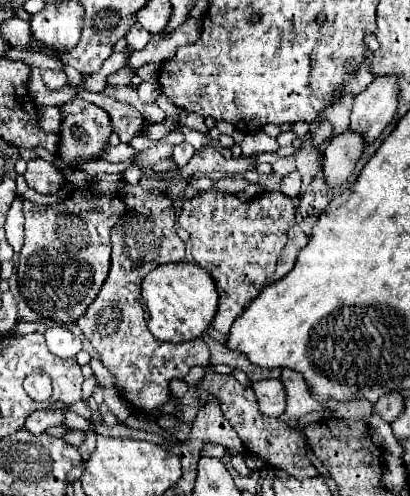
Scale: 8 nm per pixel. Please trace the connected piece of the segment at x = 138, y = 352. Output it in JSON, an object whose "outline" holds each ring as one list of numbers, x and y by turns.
{"outline":[[124,184,120,199,126,205,122,219,112,229,112,267,100,289,100,295,78,319,80,331,98,351,104,367,114,375,114,387,120,397,132,405,132,413,146,417,168,403,170,381,184,379,194,365,208,365,210,351,202,339,188,343,160,343,146,327,140,299,140,283,150,269,184,259,186,245,178,237,172,201,164,193,148,193,139,185]]}

